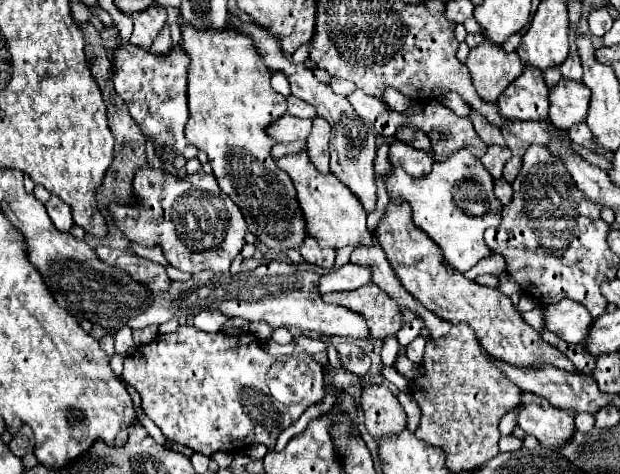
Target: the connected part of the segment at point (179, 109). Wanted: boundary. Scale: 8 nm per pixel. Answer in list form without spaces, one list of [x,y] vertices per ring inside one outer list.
[[[181,41],[177,49],[169,49],[159,57],[155,57],[149,49],[139,49],[131,43],[121,45],[115,51],[115,63],[113,63],[115,91],[131,109],[131,117],[139,125],[141,133],[153,141],[155,149],[161,151],[161,159],[165,163],[173,163],[177,157],[185,159],[197,157],[197,149],[189,145],[183,135],[183,127],[189,119],[187,69],[189,69],[189,57],[185,49],[181,49]]]

